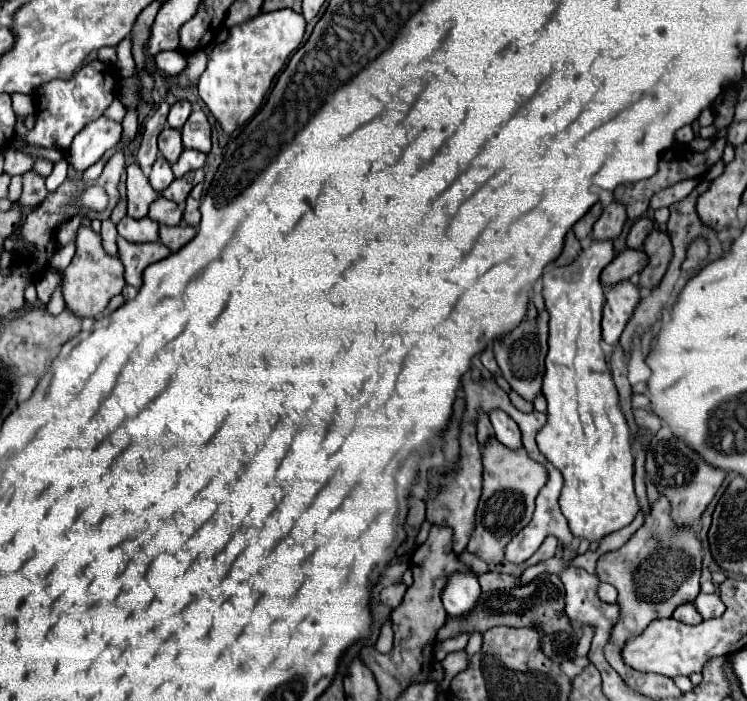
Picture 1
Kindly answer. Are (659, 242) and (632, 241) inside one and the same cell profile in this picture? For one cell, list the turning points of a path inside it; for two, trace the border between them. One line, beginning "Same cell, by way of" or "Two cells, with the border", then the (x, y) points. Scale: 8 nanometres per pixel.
Two cells, with the border (642, 248), (642, 245), (644, 244), (646, 237), (648, 237), (648, 235), (653, 231), (653, 228), (655, 228)

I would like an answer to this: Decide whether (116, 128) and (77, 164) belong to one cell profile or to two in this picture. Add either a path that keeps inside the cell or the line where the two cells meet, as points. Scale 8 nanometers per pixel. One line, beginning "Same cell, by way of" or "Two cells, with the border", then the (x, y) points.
Same cell, by way of (110, 138)

